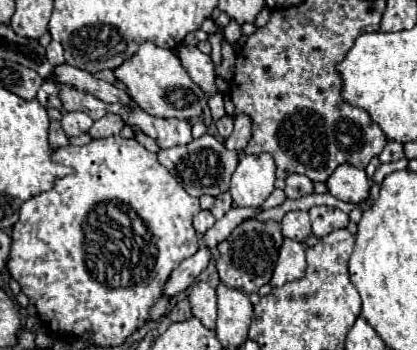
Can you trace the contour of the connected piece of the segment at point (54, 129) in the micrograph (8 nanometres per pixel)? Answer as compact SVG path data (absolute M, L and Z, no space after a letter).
M51 121L51 127L49 127L49 143L51 143L53 149L69 145L69 137L65 135L65 131L63 131L63 127L61 127L59 121Z

